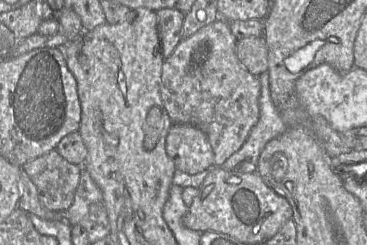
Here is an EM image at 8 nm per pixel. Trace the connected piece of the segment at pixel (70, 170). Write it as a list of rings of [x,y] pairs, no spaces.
[[[54,149],[28,161],[20,168],[23,168],[36,186],[39,200],[46,209],[54,212],[66,212],[69,209],[79,185],[82,166],[68,162]]]

